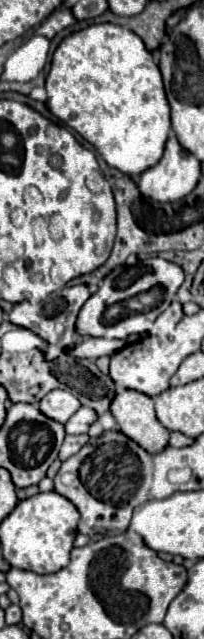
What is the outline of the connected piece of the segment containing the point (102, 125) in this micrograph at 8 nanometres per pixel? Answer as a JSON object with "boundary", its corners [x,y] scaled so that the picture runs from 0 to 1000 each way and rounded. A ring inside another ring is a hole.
{"boundary":[[[456,38],[338,53],[279,72],[221,128],[230,166],[260,182],[387,207],[436,225],[456,225],[544,263],[574,263],[632,275],[691,272],[779,254],[838,205],[838,166],[809,153],[809,131],[789,128],[779,108],[789,111],[662,50],[564,38]]]}

